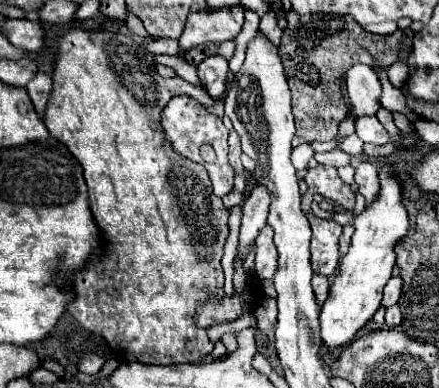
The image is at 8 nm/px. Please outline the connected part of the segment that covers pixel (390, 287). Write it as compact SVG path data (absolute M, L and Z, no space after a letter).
M393 276L389 282L387 282L387 286L385 286L385 292L383 292L383 306L393 306L393 304L397 304L397 300L399 300L399 296L401 296L401 288L403 288L403 280L401 280L401 276Z

